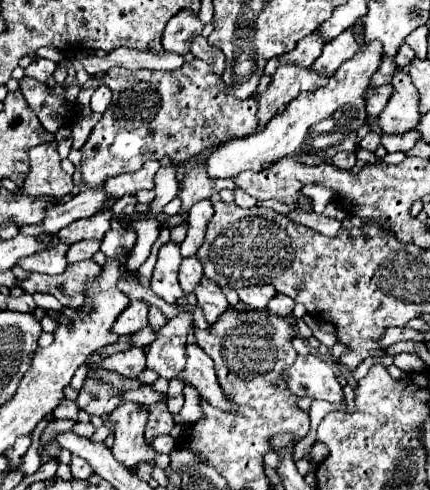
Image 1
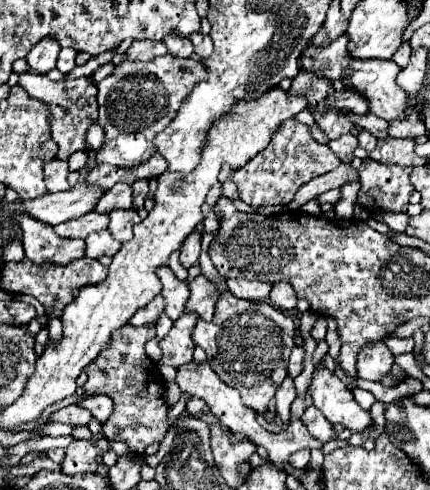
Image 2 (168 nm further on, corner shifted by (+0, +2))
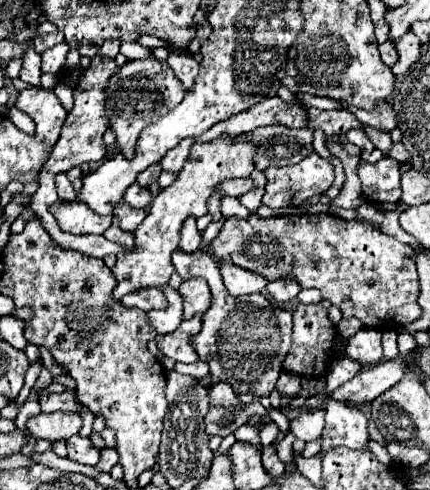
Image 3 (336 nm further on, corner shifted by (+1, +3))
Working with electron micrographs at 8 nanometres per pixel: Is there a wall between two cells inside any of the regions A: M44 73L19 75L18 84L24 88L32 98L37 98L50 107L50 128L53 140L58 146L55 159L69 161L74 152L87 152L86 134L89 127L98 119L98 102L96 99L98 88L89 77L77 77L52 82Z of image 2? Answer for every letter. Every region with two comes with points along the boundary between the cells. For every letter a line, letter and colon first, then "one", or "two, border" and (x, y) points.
A: one

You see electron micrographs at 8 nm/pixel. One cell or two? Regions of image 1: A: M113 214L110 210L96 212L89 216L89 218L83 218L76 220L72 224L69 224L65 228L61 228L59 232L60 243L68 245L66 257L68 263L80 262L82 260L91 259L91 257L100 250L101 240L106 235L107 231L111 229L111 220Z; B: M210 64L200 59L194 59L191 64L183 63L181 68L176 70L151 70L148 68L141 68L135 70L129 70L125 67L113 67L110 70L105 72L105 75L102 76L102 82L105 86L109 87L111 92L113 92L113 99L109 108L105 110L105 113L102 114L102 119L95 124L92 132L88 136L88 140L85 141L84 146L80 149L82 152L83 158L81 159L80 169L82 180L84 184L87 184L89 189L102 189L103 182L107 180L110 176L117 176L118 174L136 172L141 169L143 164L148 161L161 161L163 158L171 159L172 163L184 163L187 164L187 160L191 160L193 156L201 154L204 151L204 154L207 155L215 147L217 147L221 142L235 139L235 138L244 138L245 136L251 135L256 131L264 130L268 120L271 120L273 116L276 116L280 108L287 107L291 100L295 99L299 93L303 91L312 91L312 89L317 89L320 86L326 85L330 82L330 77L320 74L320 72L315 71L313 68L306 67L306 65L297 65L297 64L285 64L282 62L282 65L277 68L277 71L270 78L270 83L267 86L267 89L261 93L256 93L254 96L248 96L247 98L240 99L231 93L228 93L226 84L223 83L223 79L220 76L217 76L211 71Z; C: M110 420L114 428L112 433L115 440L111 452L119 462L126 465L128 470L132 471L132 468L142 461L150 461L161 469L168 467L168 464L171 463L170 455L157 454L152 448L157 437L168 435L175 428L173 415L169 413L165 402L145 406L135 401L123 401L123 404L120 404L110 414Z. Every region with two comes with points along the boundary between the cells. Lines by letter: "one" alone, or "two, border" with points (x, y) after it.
A: two, border (100, 241), (87, 238), (68, 245)
B: two, border (256, 95), (258, 119), (256, 130)
C: two, border (149, 406), (143, 438), (147, 444), (151, 445)

